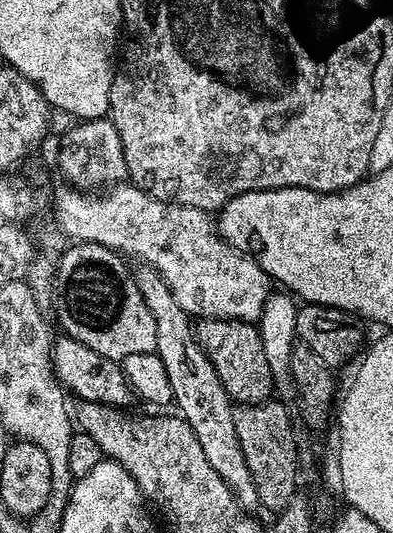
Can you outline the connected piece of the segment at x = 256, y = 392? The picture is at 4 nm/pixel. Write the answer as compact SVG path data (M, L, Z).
M203 318L194 325L194 330L195 338L205 350L209 362L213 362L213 370L217 370L217 378L221 378L236 405L262 404L272 399L275 379L273 374L269 374L269 362L265 358L265 349L261 347L259 329L254 323Z

